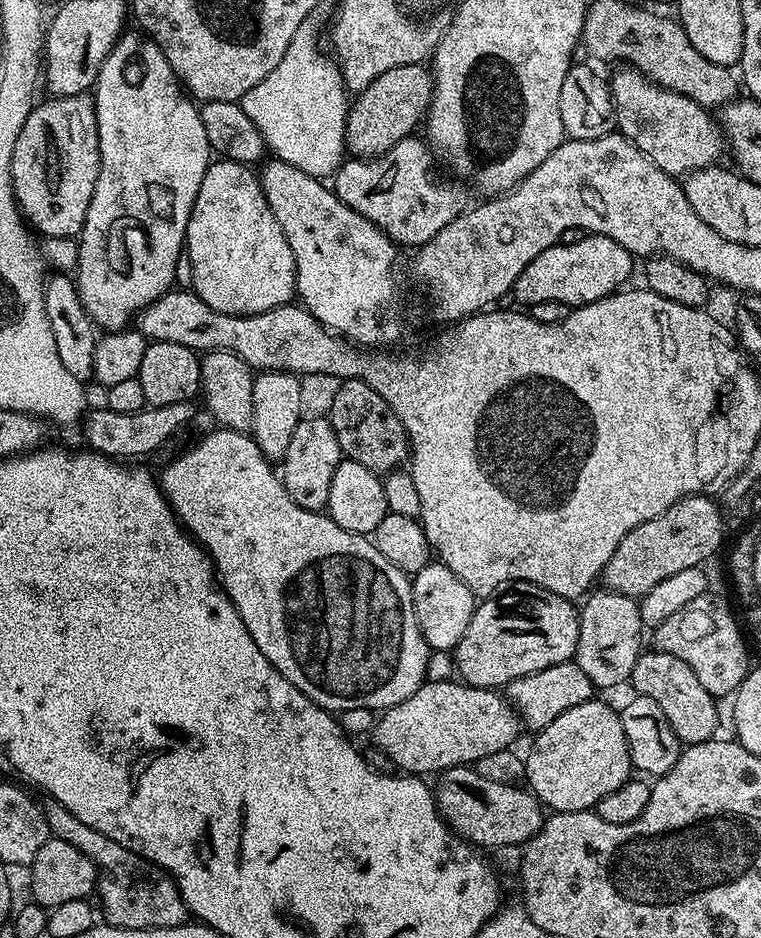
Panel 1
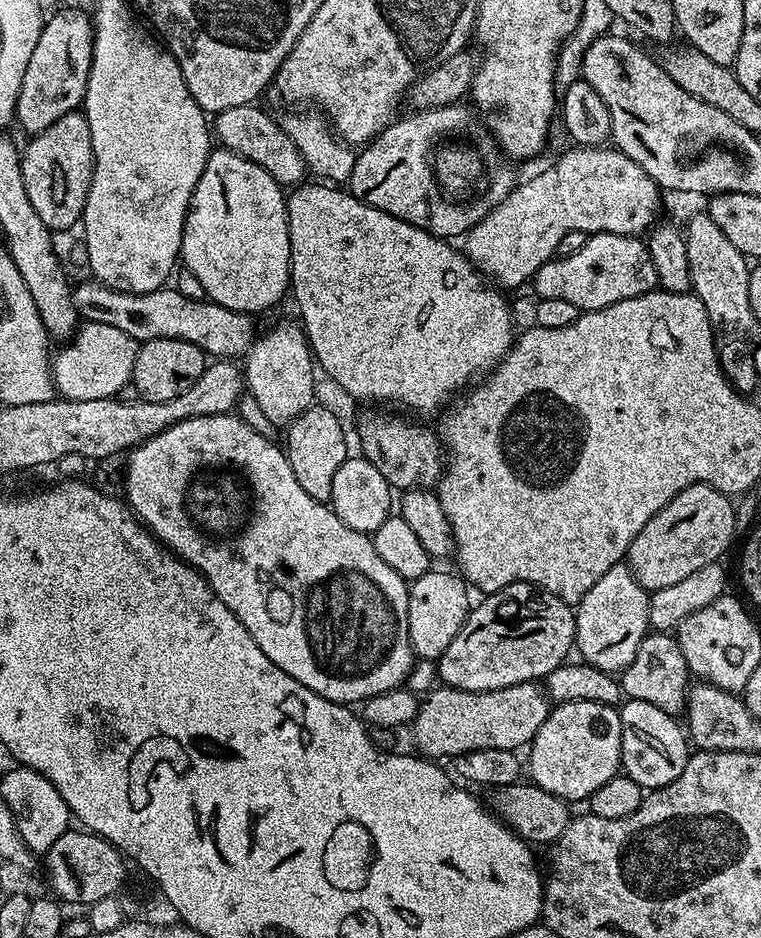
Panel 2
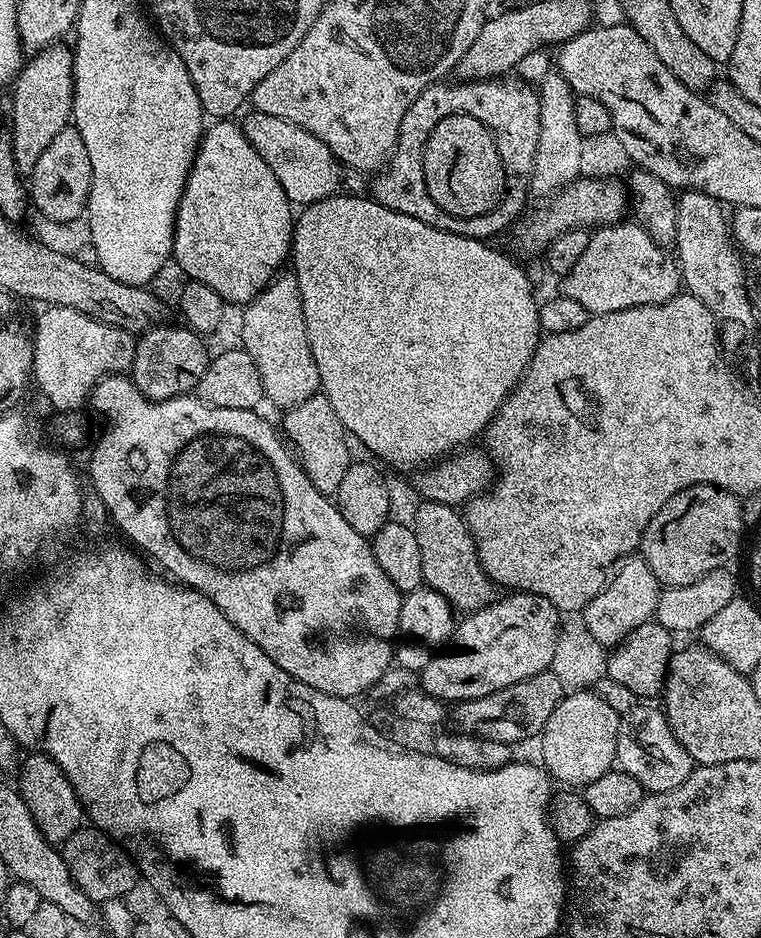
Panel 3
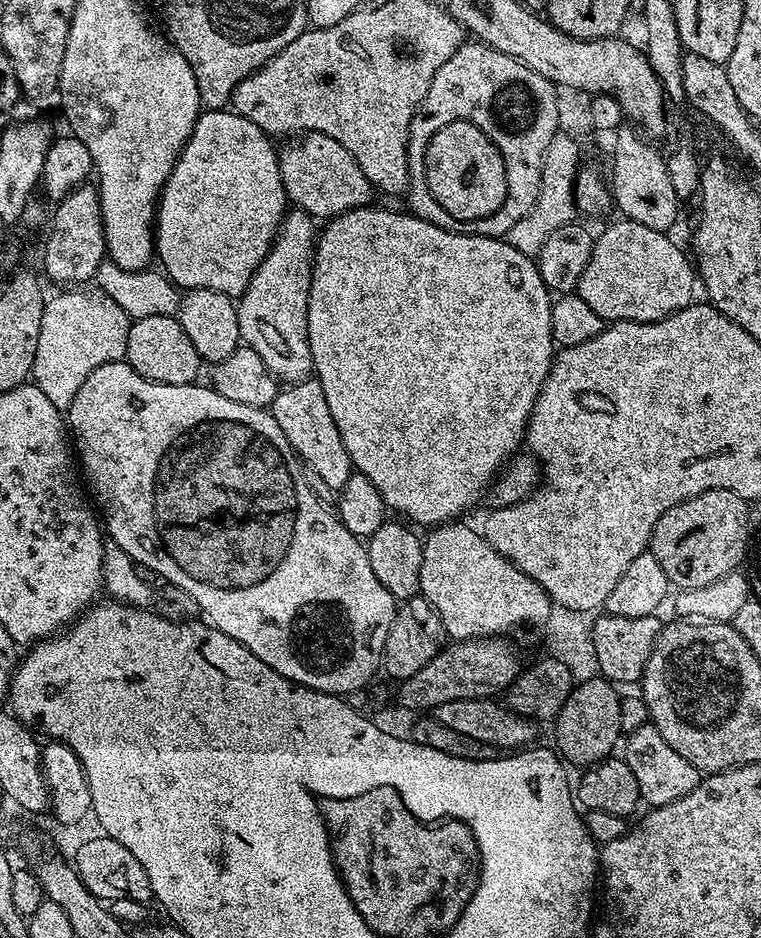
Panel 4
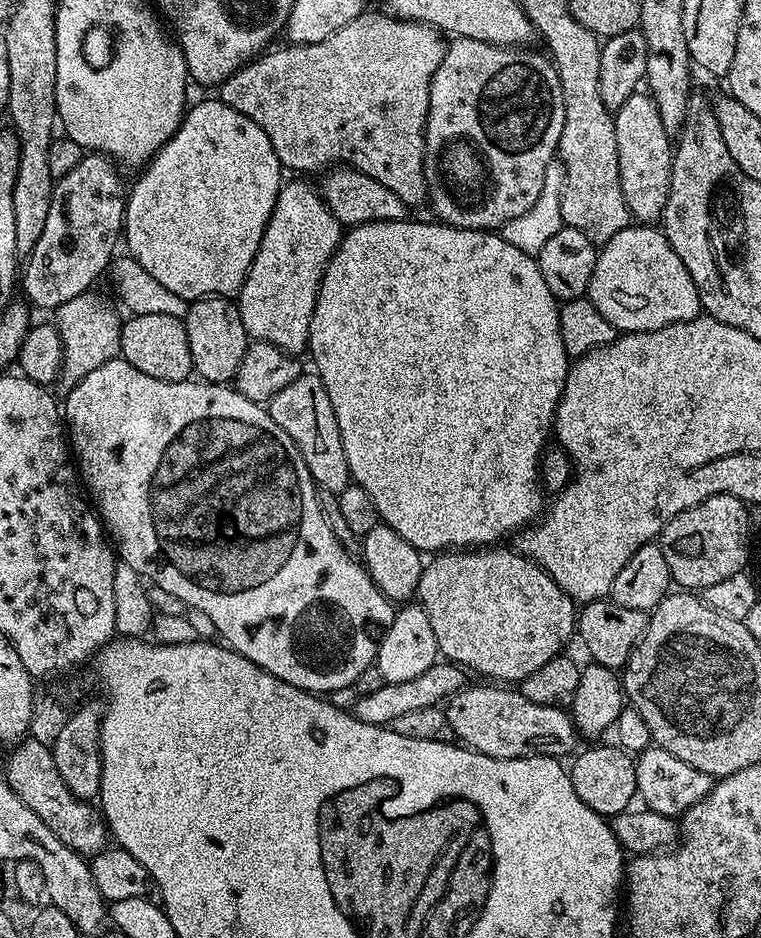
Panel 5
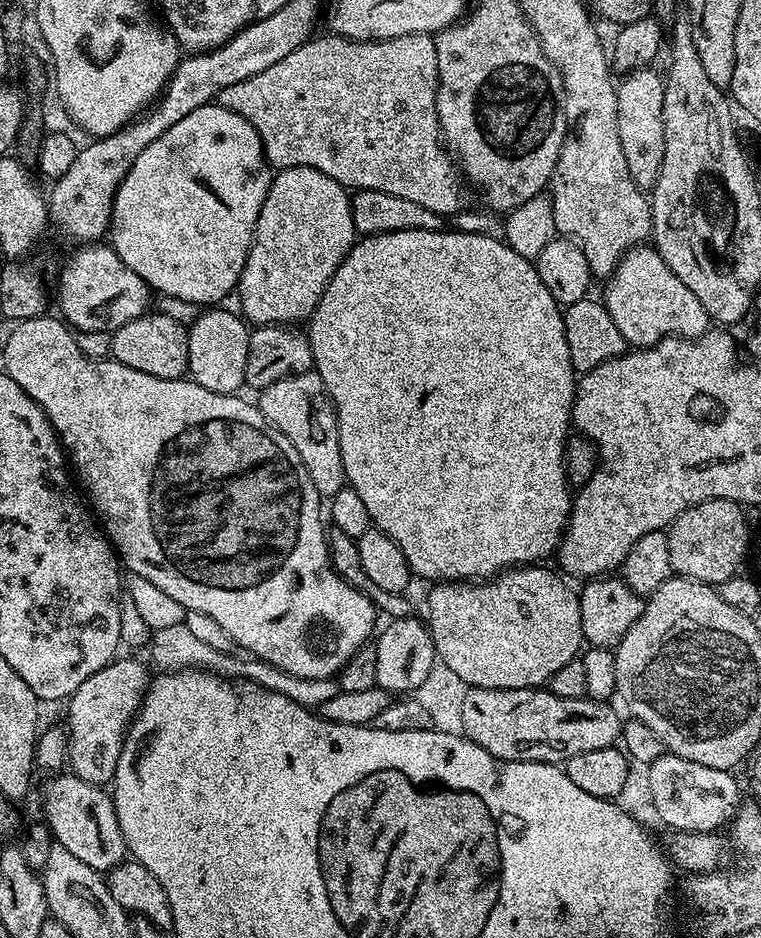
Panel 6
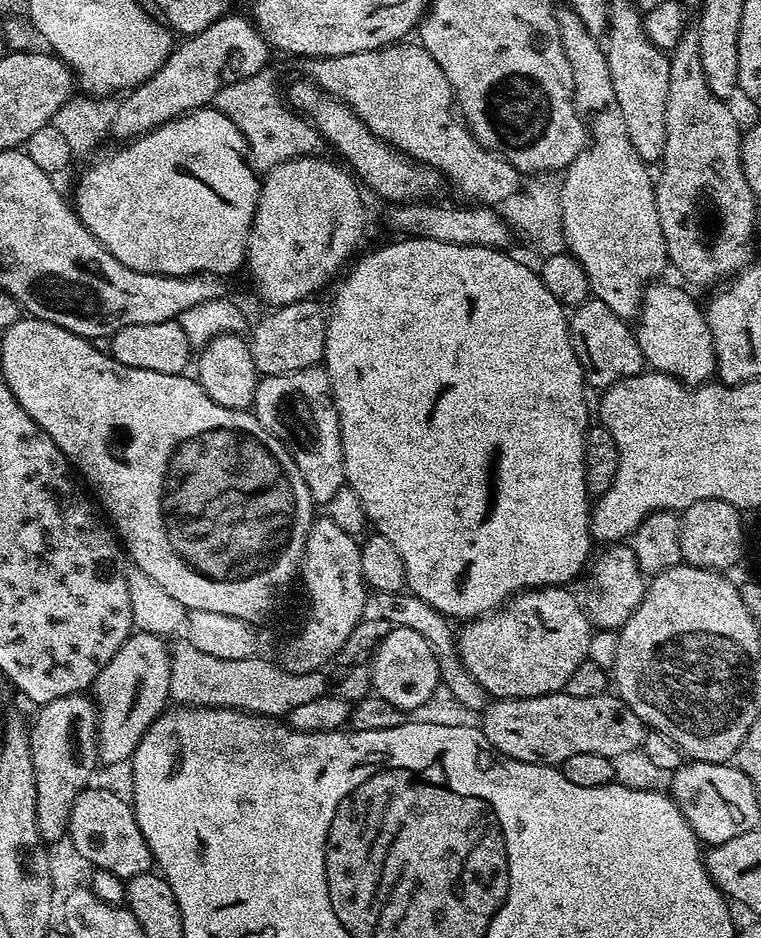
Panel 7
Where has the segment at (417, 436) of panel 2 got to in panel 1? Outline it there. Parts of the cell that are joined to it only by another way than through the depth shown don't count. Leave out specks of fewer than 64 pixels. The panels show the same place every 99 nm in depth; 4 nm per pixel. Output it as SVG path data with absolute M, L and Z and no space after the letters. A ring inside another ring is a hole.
M346 380L337 388L340 389L332 396L332 409L327 409L326 415L334 426L334 434L338 434L341 453L377 474L397 471L410 456L408 434L398 414L366 382Z

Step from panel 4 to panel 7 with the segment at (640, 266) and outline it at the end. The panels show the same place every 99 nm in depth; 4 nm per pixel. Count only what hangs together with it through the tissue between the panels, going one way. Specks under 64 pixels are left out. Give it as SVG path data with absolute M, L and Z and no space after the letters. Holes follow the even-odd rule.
M653 282L644 290L644 300L640 304L640 314L635 317L634 331L636 341L644 355L645 365L654 372L666 372L669 376L689 386L707 384L717 375L716 347L710 334L708 318L703 307L696 305L696 300L687 292L689 289L675 288L665 282Z

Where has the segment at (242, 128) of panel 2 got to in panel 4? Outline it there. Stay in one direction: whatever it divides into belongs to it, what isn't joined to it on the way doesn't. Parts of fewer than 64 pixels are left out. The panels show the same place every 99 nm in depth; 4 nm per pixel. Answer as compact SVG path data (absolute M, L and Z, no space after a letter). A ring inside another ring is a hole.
M305 132L288 142L278 152L282 186L289 201L299 211L309 212L317 221L327 222L333 216L341 216L355 208L366 208L373 203L372 184L342 142L334 142L334 138L317 132Z

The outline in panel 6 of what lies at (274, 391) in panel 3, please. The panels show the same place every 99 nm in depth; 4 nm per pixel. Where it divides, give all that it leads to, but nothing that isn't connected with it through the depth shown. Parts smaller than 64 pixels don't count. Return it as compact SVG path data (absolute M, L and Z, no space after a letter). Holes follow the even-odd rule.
M306 166L279 169L272 177L266 202L258 214L246 266L240 275L238 308L245 321L256 326L265 324L296 326L307 321L318 306L330 278L334 278L338 266L344 261L357 239L358 233L352 217L349 189L334 182L334 178L322 174L322 170L314 170Z

